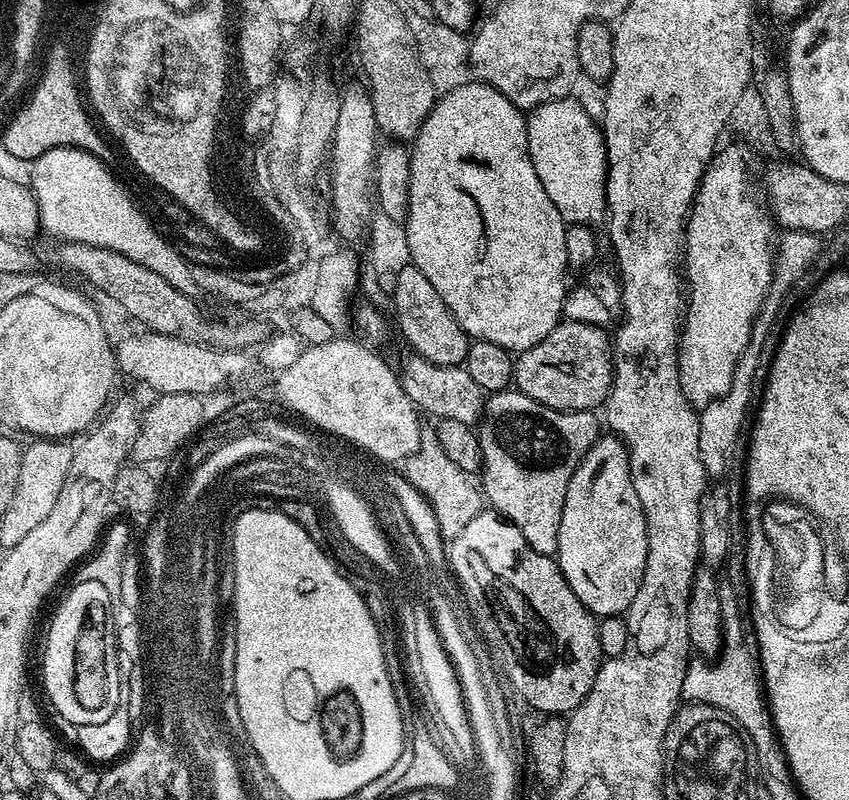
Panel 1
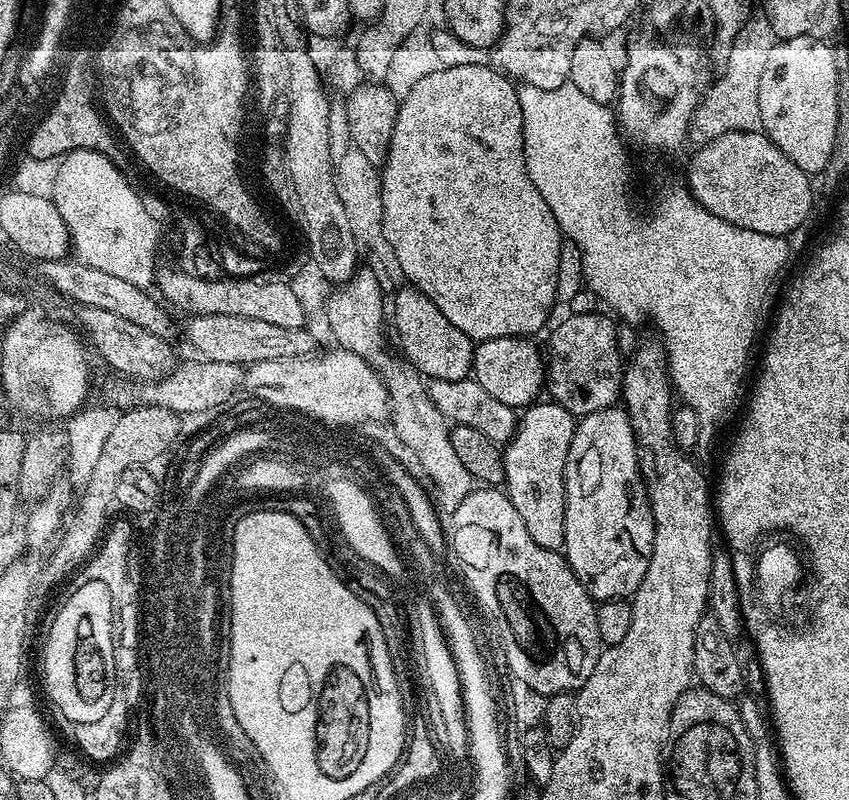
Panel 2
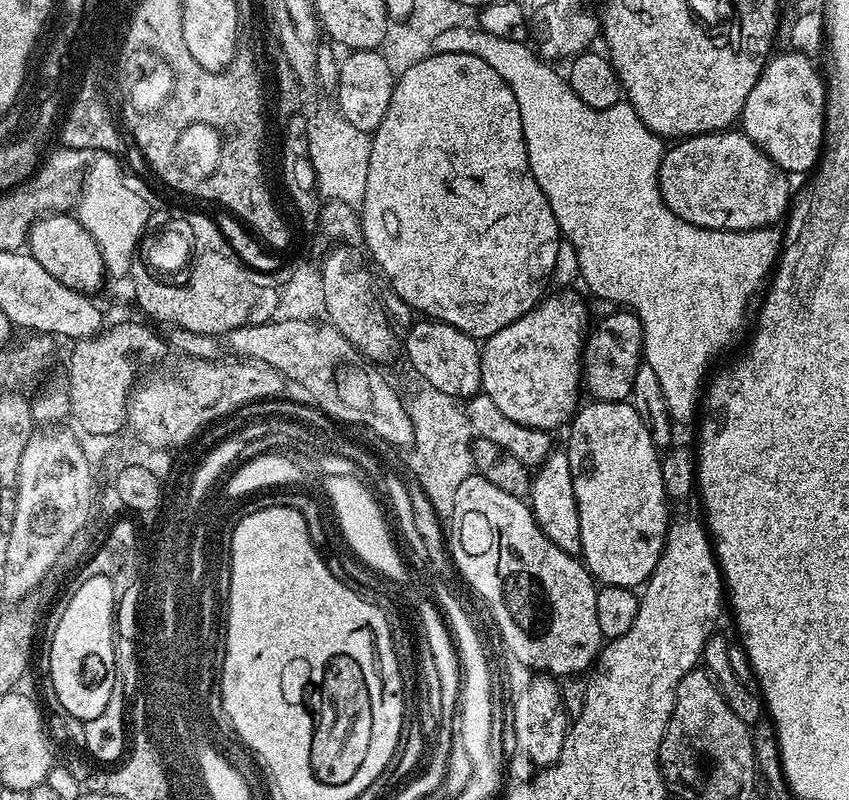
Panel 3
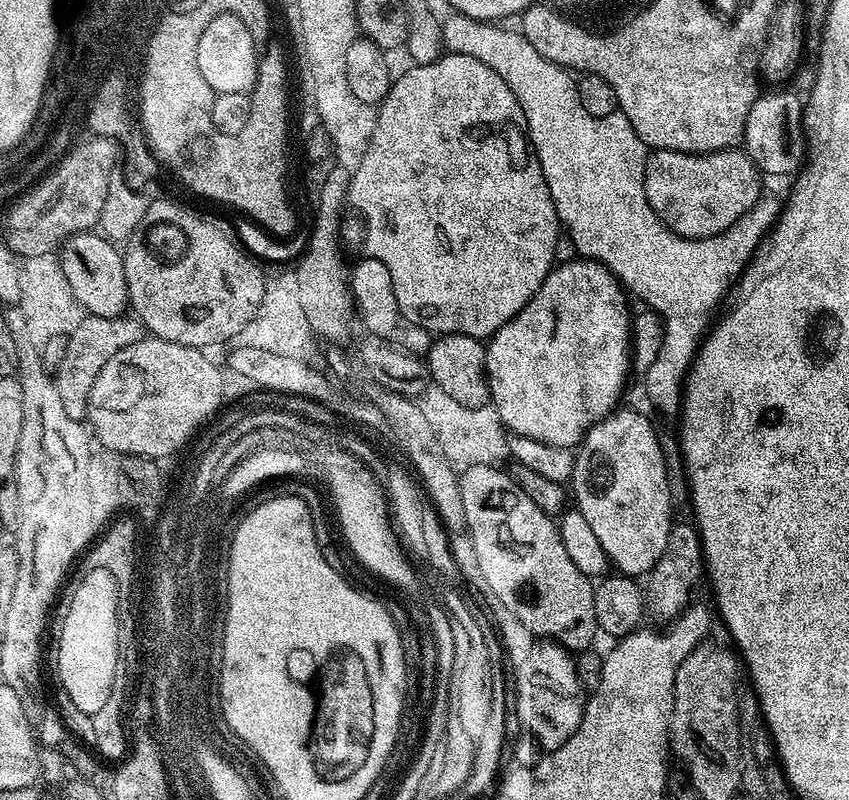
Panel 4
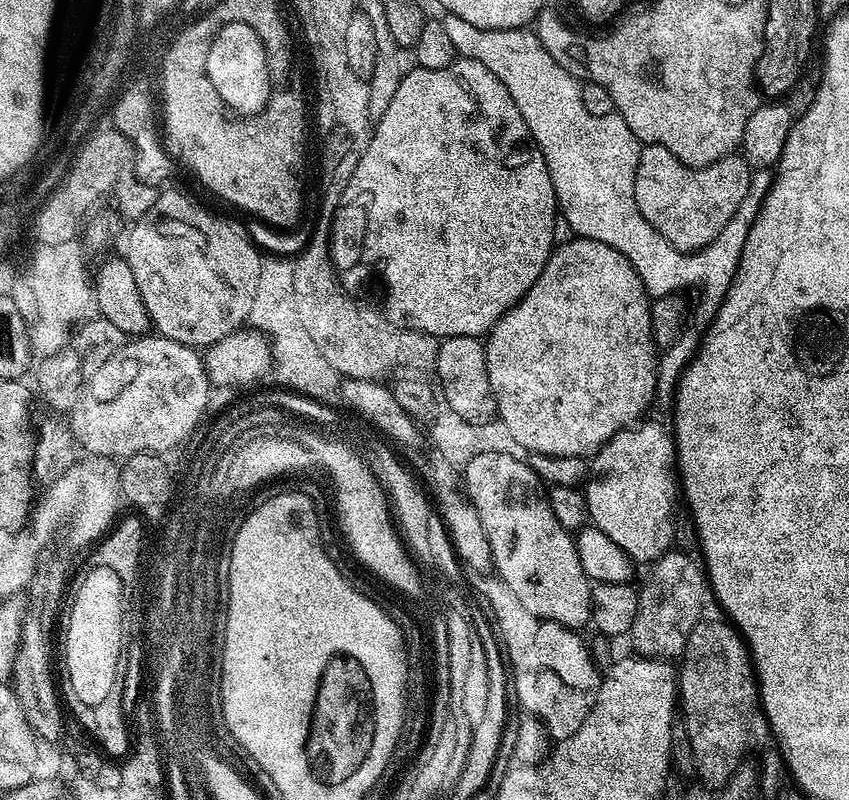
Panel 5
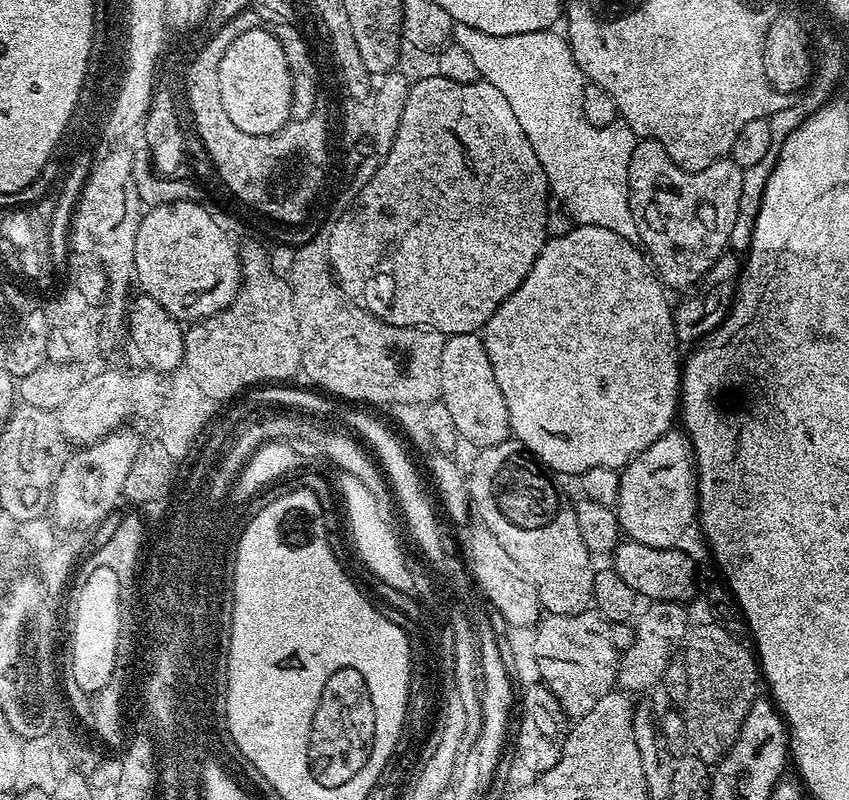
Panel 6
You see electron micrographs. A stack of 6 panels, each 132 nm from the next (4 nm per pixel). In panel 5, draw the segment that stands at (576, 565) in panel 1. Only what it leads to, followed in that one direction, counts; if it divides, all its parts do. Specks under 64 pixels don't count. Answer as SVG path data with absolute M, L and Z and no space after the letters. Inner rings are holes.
M637 423L610 437L591 457L586 495L591 527L602 530L602 534L606 534L606 538L616 543L637 565L648 566L673 547L672 515L676 512L676 496L678 500L678 461L673 433L660 424L644 423Z

